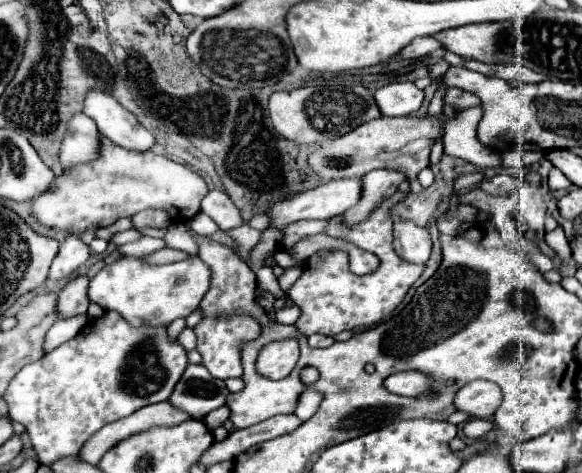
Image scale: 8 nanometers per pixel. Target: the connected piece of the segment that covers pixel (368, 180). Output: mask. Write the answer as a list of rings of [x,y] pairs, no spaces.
[[[376,169],[376,171],[366,173],[362,177],[362,199],[356,207],[344,213],[344,219],[348,223],[362,221],[378,203],[390,197],[404,179],[406,175],[398,173],[396,169]]]

